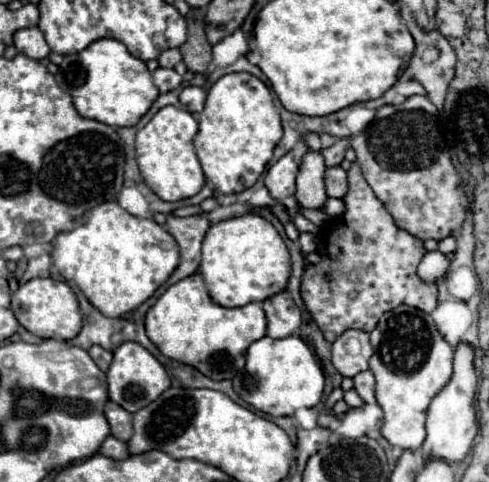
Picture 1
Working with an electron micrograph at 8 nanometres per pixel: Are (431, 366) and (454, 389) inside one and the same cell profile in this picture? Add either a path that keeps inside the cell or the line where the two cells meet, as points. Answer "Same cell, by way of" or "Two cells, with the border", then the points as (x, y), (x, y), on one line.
Two cells, with the border (422, 449), (426, 438), (427, 410), (431, 400), (443, 389), (448, 379), (451, 379), (454, 349)

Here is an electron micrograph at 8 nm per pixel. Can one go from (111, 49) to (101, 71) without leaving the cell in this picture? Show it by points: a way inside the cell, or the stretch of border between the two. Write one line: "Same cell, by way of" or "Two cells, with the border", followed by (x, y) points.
Same cell, by way of (109, 60), (98, 69)

